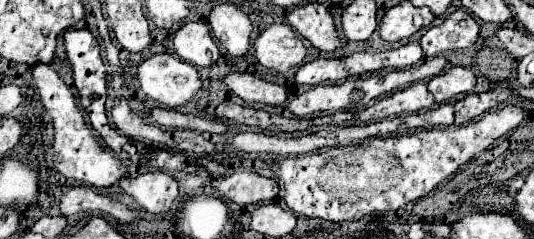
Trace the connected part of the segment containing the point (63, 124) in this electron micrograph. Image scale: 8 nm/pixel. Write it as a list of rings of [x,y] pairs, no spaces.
[[[45,63],[33,65],[33,79],[35,79],[37,91],[41,95],[43,107],[45,107],[47,115],[53,121],[53,129],[55,129],[53,161],[55,161],[57,171],[61,175],[65,175],[67,179],[75,179],[79,183],[93,185],[93,187],[109,187],[115,181],[119,181],[121,177],[125,177],[127,175],[127,167],[119,159],[115,159],[111,151],[103,149],[103,145],[89,131],[81,111],[75,105],[73,93],[65,85],[65,81],[51,69],[51,65],[45,65]]]

